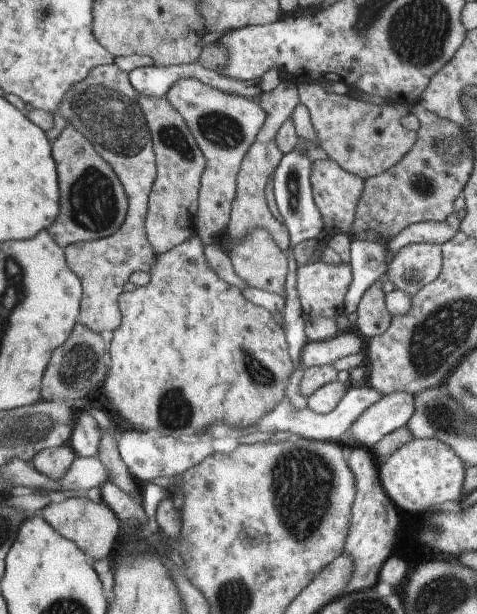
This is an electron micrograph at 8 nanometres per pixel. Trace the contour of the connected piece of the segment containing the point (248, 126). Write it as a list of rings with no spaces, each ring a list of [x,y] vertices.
[[[187,76],[183,79],[179,78],[173,83],[166,97],[172,103],[172,106],[183,115],[193,135],[196,136],[205,157],[208,159],[208,166],[200,187],[200,205],[197,219],[198,235],[203,240],[204,245],[221,245],[221,241],[218,241],[218,239],[226,235],[232,218],[232,205],[236,201],[237,178],[244,157],[248,154],[248,149],[256,142],[260,131],[264,129],[267,112],[251,98],[233,92],[224,92],[216,87],[205,85],[205,83],[200,82],[199,78]]]

